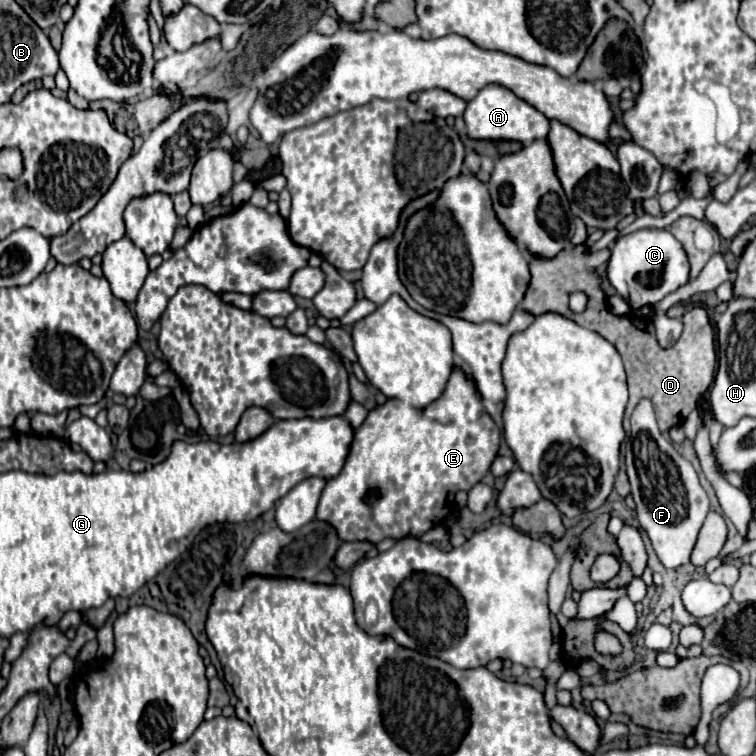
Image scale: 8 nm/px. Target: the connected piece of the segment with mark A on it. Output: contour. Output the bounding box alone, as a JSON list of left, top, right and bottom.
[464,84,550,144]

